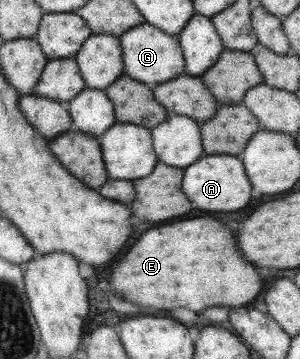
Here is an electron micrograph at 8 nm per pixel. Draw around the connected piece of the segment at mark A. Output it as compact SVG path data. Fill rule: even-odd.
M228 154L202 156L198 162L186 166L182 178L182 192L190 202L196 204L196 208L208 212L232 212L244 208L250 202L250 182L244 174L242 162Z

